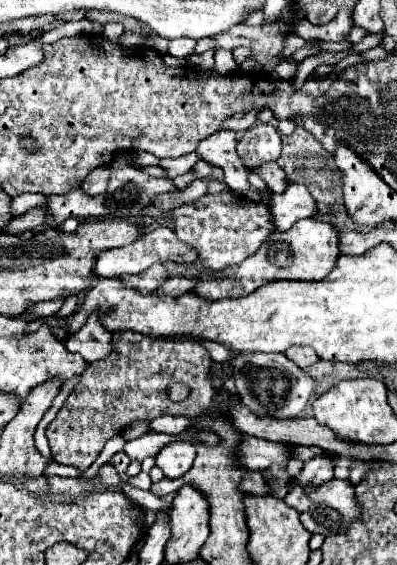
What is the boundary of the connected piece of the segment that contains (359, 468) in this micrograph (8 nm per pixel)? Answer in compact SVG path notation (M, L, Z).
M367 461L367 463L353 463L351 475L349 475L349 479L351 479L351 485L359 485L359 481L361 481L361 477L363 477L363 473L367 473L367 471L371 469L371 465L373 465L373 463L377 463L377 461Z

